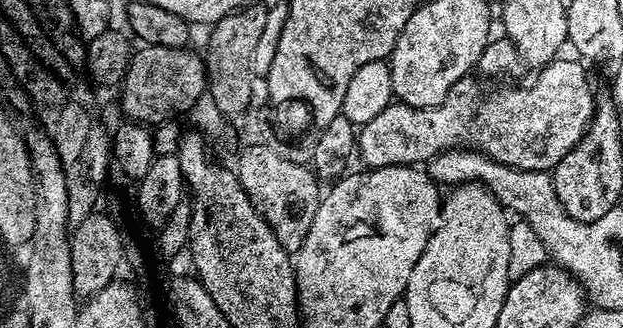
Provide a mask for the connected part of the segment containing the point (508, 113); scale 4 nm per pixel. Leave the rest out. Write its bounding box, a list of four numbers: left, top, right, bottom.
[360,60,598,171]

